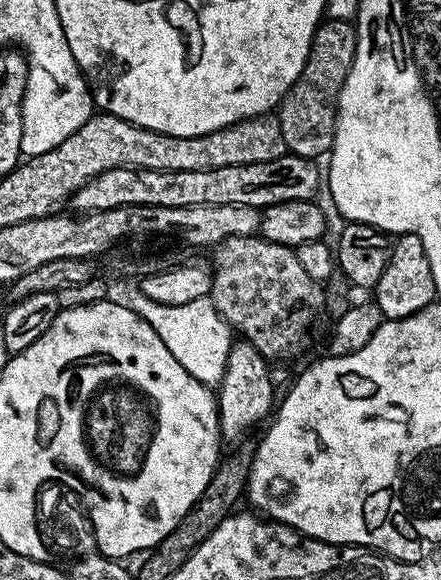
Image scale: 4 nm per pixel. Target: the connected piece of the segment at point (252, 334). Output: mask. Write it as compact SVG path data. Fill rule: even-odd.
M260 234L248 235L247 237L231 237L230 239L224 239L222 243L217 244L212 248L211 255L213 255L213 263L211 262L211 270L213 273L213 287L209 291L208 298L212 299L215 309L219 314L225 318L225 322L229 324L230 328L242 340L249 342L259 351L259 353L268 361L274 361L274 359L285 359L288 355L293 355L301 346L305 343L305 334L309 331L309 326L320 317L325 311L325 291L320 282L309 276L309 274L303 269L303 264L300 263L296 250L292 247L284 247L279 245L275 241L267 241L262 239Z

